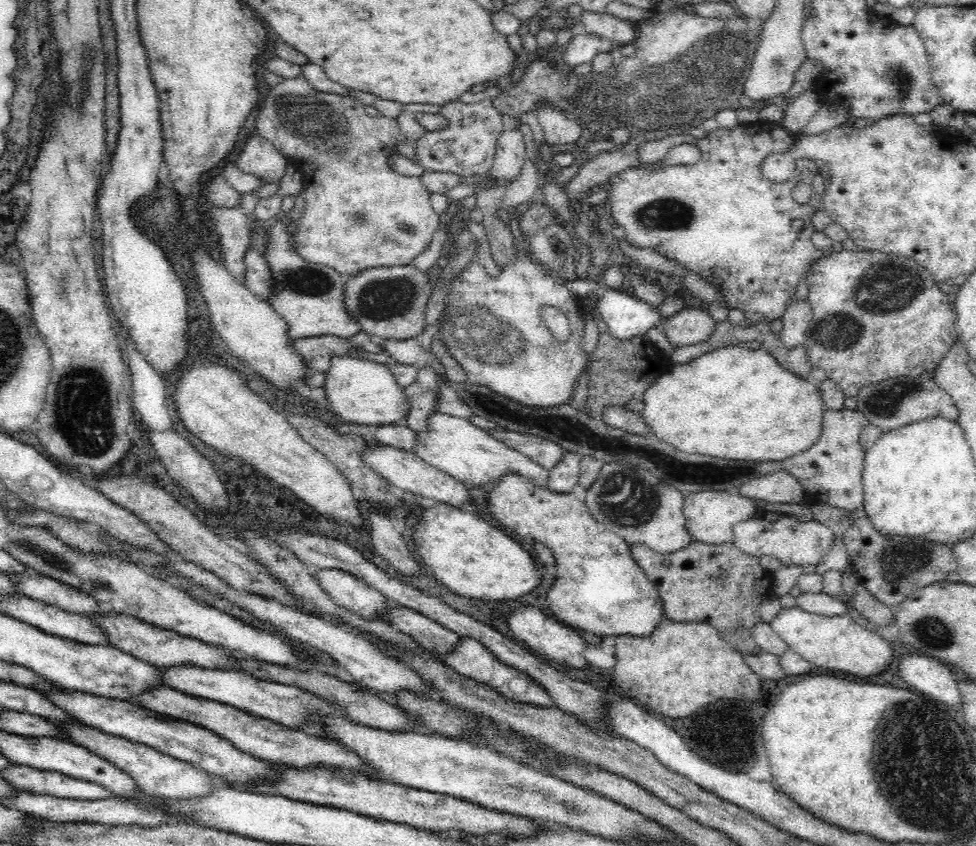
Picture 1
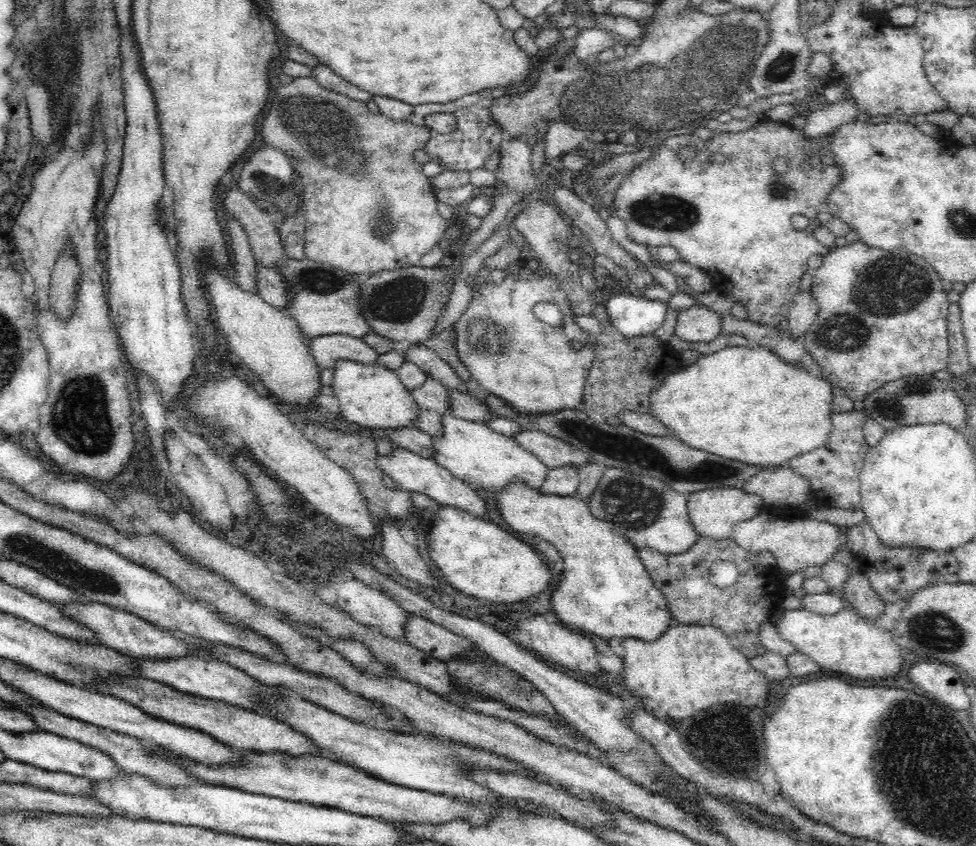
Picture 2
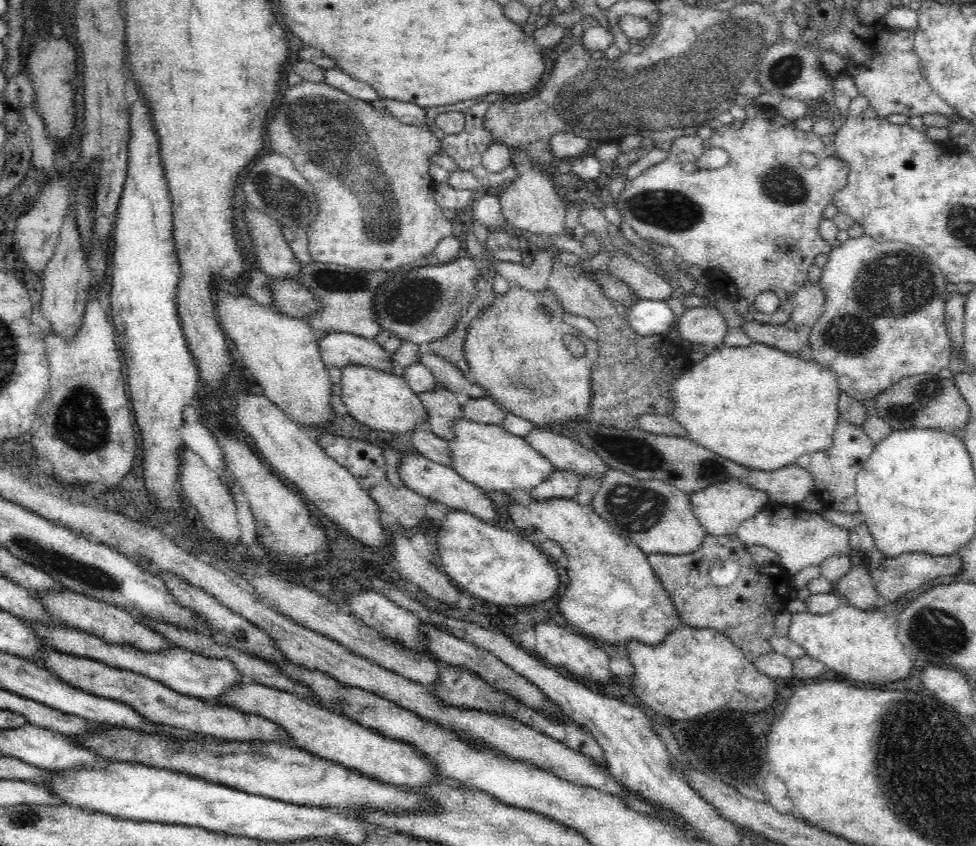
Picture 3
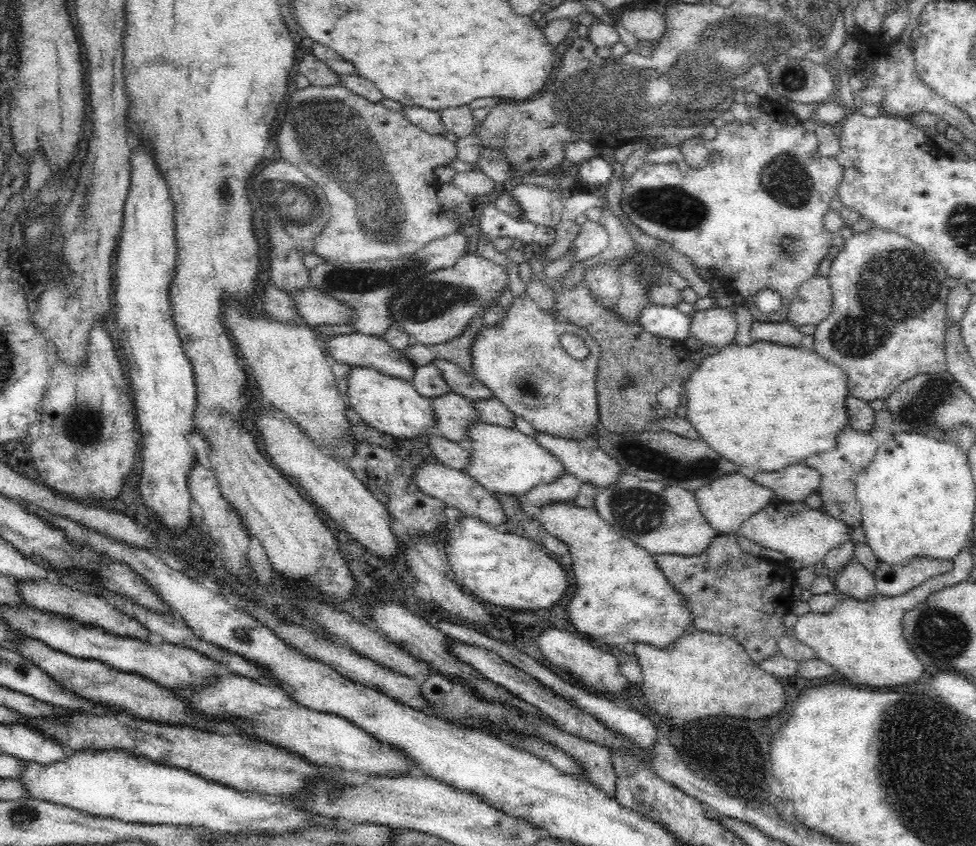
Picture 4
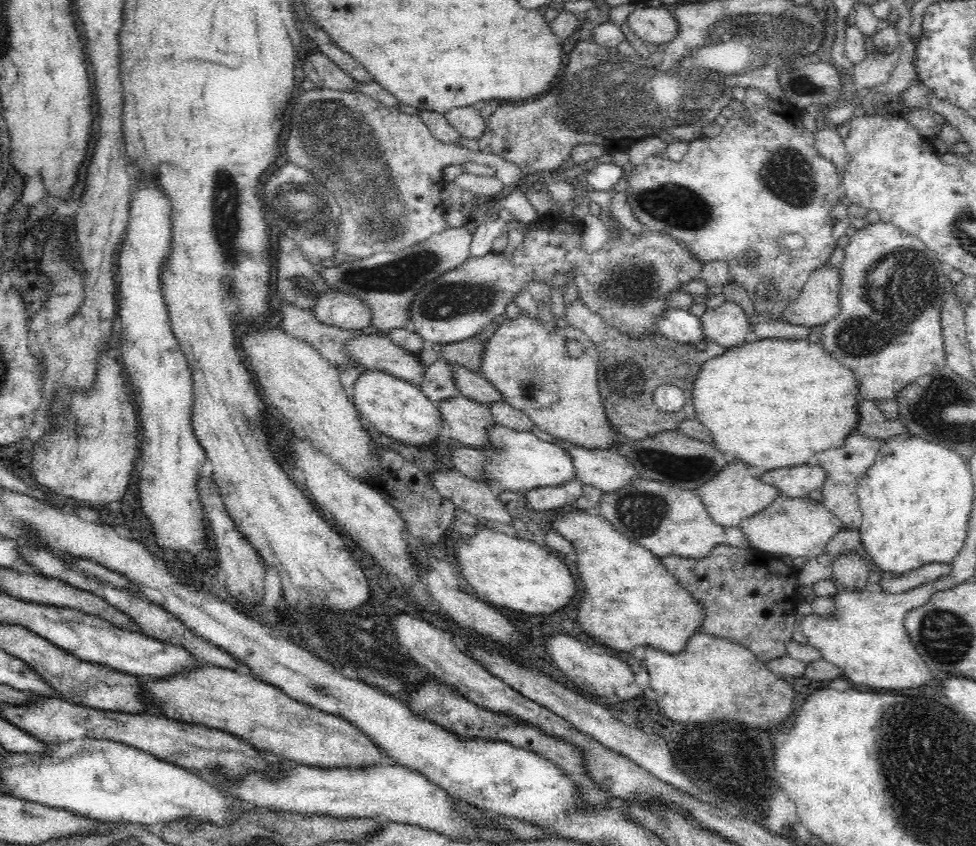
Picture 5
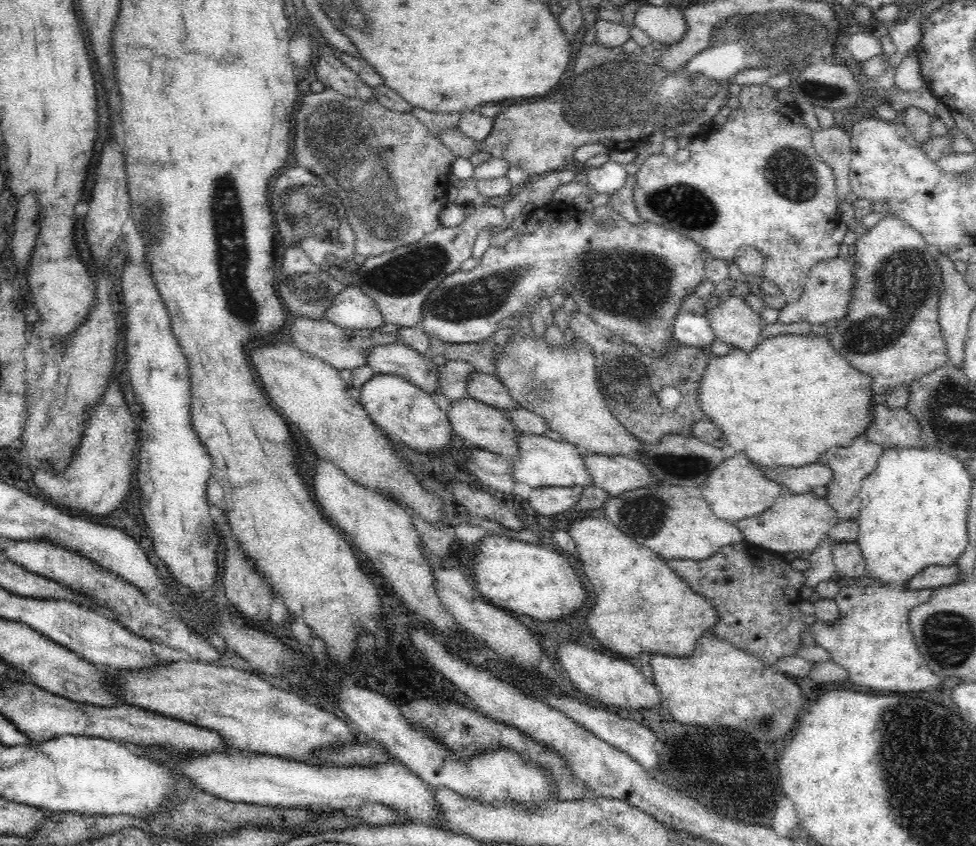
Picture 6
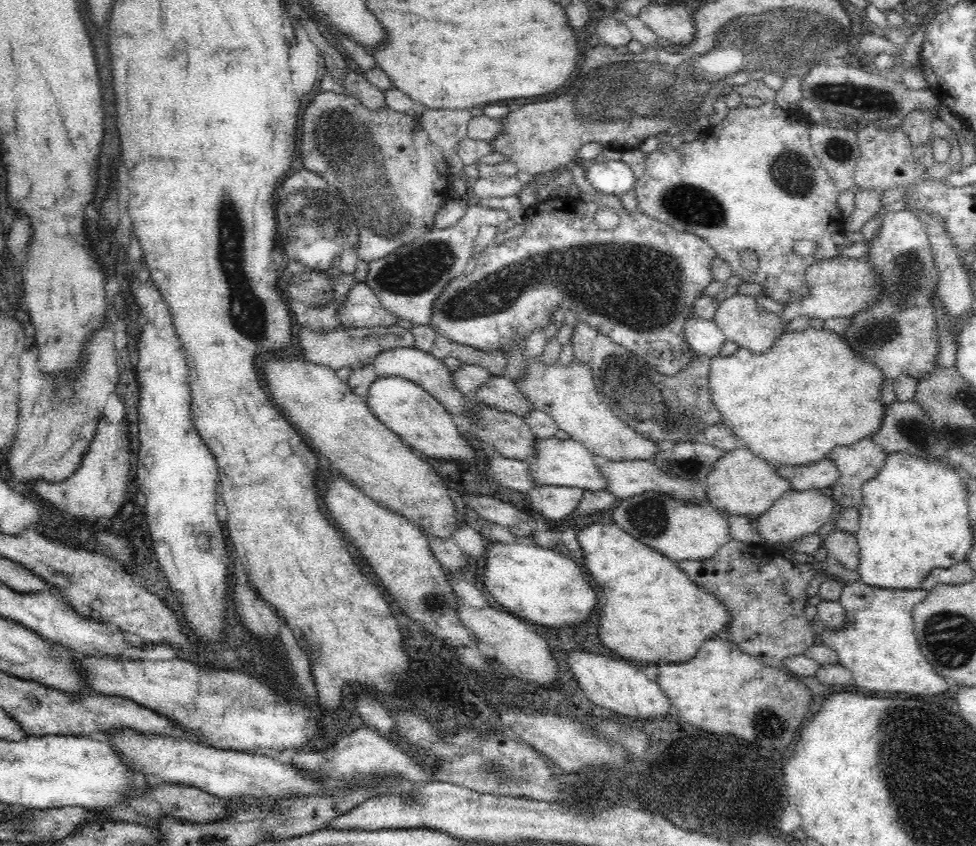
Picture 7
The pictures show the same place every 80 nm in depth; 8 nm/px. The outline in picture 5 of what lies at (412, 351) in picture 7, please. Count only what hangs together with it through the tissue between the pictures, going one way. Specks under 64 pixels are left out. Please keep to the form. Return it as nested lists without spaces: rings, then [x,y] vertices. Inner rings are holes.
[[[386,334],[354,336],[344,344],[344,351],[366,369],[382,371],[414,385],[422,382],[422,372],[426,370],[426,365],[420,363],[415,352],[392,343]]]

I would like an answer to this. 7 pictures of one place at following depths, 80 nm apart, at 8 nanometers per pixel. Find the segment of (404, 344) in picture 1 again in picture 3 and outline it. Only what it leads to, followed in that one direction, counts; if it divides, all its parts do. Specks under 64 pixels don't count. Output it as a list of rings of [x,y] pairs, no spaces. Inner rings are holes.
[[[425,347],[420,350],[418,362],[432,371],[432,375],[443,384],[443,388],[451,390],[461,397],[478,398],[488,395],[485,389],[473,382],[472,378],[467,379],[458,367],[441,356],[432,354]]]

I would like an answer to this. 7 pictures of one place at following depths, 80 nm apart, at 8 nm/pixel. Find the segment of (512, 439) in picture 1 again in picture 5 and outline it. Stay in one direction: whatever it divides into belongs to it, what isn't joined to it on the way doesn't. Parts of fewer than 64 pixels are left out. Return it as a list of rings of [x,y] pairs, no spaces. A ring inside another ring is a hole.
[[[561,439],[551,440],[550,443],[560,445],[570,455],[576,479],[583,485],[612,493],[639,477],[634,466],[614,450],[582,448]]]

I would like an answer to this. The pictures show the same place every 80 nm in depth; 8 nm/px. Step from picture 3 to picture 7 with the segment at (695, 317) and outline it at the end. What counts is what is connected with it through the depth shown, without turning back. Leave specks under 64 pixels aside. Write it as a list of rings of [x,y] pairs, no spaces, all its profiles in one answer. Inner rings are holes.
[[[744,294],[726,297],[716,308],[713,321],[716,327],[724,333],[726,341],[732,341],[738,348],[744,347],[754,354],[762,354],[770,350],[774,340],[784,333],[786,324],[778,315],[758,308],[754,296]]]

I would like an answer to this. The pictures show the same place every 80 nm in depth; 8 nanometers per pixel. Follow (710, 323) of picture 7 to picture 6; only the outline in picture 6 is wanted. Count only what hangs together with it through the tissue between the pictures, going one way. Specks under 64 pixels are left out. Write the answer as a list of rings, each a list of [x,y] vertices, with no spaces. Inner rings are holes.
[[[682,310],[674,316],[672,337],[679,344],[698,348],[710,346],[710,342],[715,338],[705,315]]]

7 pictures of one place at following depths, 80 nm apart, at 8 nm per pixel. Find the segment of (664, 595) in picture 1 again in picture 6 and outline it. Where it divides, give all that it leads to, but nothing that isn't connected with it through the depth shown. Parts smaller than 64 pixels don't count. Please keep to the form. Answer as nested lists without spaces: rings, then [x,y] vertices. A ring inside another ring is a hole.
[[[746,542],[721,546],[704,560],[666,559],[672,569],[695,594],[710,600],[718,620],[710,634],[731,642],[767,665],[800,648],[802,622],[789,622],[796,605],[806,594],[803,567],[786,560],[782,554]]]

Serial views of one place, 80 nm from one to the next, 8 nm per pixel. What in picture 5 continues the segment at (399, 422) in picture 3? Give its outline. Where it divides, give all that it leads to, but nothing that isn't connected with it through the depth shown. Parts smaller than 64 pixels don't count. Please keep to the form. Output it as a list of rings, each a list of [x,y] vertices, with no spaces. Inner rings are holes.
[[[366,369],[360,372],[350,399],[366,423],[404,444],[416,447],[428,444],[436,440],[436,434],[444,424],[436,404],[430,402],[417,385],[382,371]]]

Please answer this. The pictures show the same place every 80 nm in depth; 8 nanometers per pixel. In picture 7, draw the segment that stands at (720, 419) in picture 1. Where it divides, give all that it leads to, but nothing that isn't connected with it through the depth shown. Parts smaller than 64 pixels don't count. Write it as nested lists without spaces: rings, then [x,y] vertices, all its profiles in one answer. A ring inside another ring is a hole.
[[[808,327],[803,331],[786,331],[770,350],[754,354],[739,347],[732,354],[711,357],[708,372],[710,401],[720,412],[722,423],[730,426],[741,444],[754,455],[776,465],[802,466],[819,462],[837,446],[848,446],[870,437],[880,428],[884,403],[880,399],[882,371],[870,361],[856,357],[840,335],[825,329]]]

